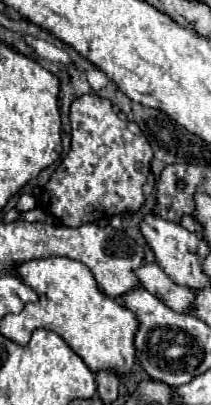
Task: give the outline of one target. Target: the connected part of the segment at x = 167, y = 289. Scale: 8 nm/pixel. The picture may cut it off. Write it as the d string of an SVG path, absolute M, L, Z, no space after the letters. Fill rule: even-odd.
M141 264L135 270L141 286L145 290L153 290L161 302L165 302L173 310L181 310L189 314L189 302L193 302L193 290L185 286L177 286L157 264Z

